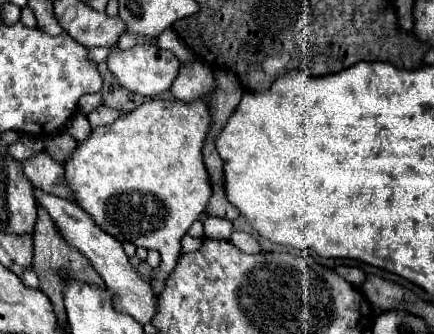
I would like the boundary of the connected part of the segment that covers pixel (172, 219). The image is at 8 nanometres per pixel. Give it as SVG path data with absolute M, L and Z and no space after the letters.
M202 99L192 103L150 101L122 115L112 125L92 129L92 133L84 141L78 141L72 153L62 161L66 185L72 191L76 205L84 209L102 231L114 235L114 239L122 243L130 241L136 247L156 249L160 253L160 265L150 278L150 285L156 295L163 291L165 281L180 257L182 235L204 213L212 195L200 153L208 125L210 115Z

